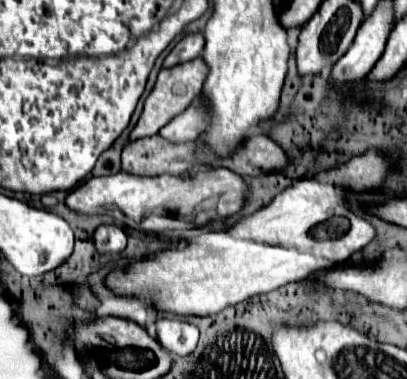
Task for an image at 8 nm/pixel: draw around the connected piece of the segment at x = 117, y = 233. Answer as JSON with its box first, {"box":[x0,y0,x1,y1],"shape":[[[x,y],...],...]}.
{"box":[94,224,126,252],"shape":[[[102,224],[94,232],[98,252],[122,252],[126,248],[126,232],[116,224]]]}

